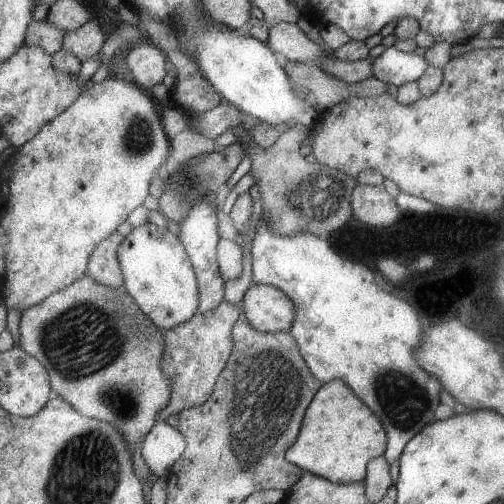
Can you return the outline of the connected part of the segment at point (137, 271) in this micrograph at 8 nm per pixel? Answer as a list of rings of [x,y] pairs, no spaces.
[[[149,222],[134,227],[130,234],[124,237],[124,242],[120,246],[120,260],[124,269],[124,289],[158,328],[167,331],[178,324],[188,322],[199,311],[199,279],[186,246],[173,228],[160,227]]]

